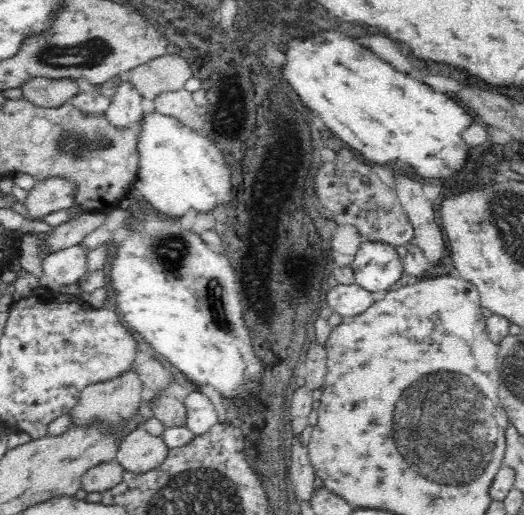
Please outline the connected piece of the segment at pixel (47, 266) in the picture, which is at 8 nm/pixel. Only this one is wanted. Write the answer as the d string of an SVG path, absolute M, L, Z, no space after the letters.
M80 246L67 247L46 253L40 259L39 285L59 294L62 287L76 283L86 272L87 251Z

